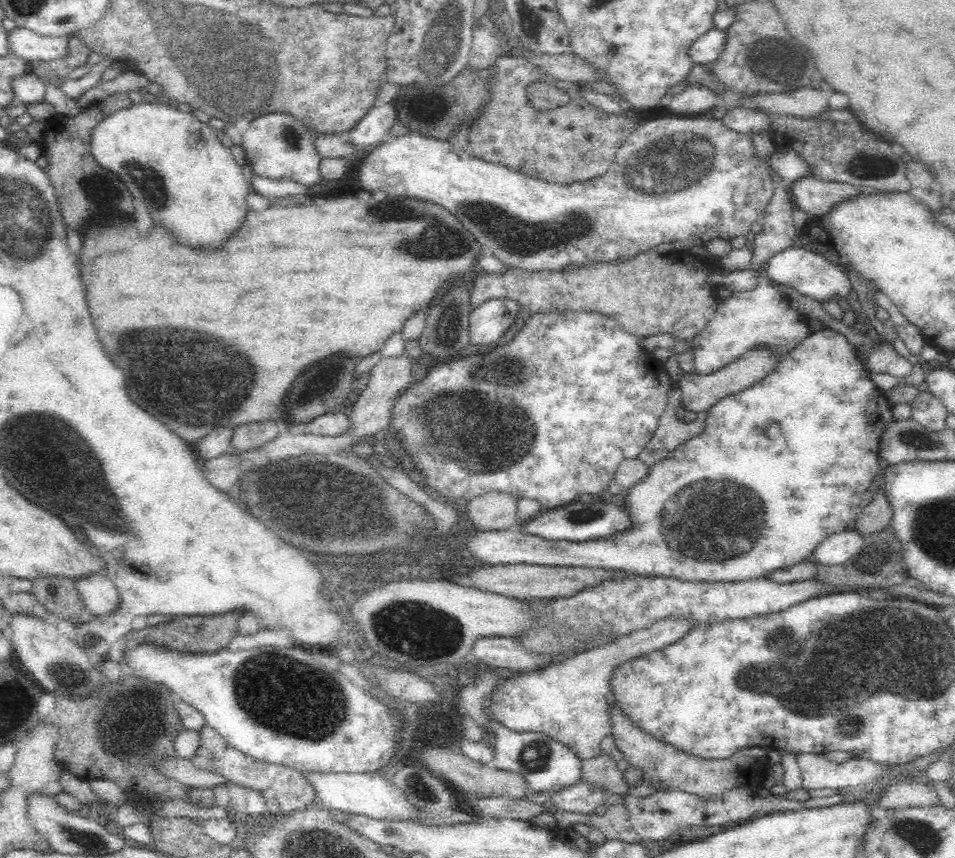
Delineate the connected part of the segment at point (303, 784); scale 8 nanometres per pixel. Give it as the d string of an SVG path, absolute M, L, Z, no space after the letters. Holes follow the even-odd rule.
M175 698L174 704L176 704L176 710L178 710L178 714L180 714L182 722L184 722L184 728L186 730L201 731L203 734L200 752L194 762L198 767L209 769L210 771L213 770L214 773L217 772L224 776L226 780L230 780L236 784L259 790L268 805L269 814L278 815L302 811L318 803L319 794L317 788L311 783L311 780L306 774L290 767L259 761L251 756L242 754L242 752L238 752L238 750L226 744L226 741L207 725L205 716L200 710L187 704L181 698ZM208 754L213 754L213 767L210 768L208 768L210 761L206 759L208 758Z

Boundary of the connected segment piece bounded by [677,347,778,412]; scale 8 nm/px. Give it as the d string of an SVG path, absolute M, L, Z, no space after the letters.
M758 347L753 351L746 352L746 355L738 358L734 363L727 364L717 371L708 374L685 373L677 383L681 387L681 398L684 407L694 412L710 410L720 400L725 399L727 396L732 396L734 393L740 392L742 389L758 382L762 376L766 376L776 366L777 362L777 360L771 358L771 355L766 350Z

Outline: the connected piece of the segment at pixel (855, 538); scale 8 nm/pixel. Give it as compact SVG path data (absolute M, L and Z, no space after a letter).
M855 527L831 534L816 548L812 560L820 565L838 565L846 563L864 546L865 535Z

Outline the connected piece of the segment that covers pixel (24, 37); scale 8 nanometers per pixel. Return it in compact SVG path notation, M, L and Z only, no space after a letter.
M24 27L9 32L15 56L35 62L52 62L52 60L61 62L66 56L70 56L69 38L68 34L58 36L53 33L52 36L48 36Z

